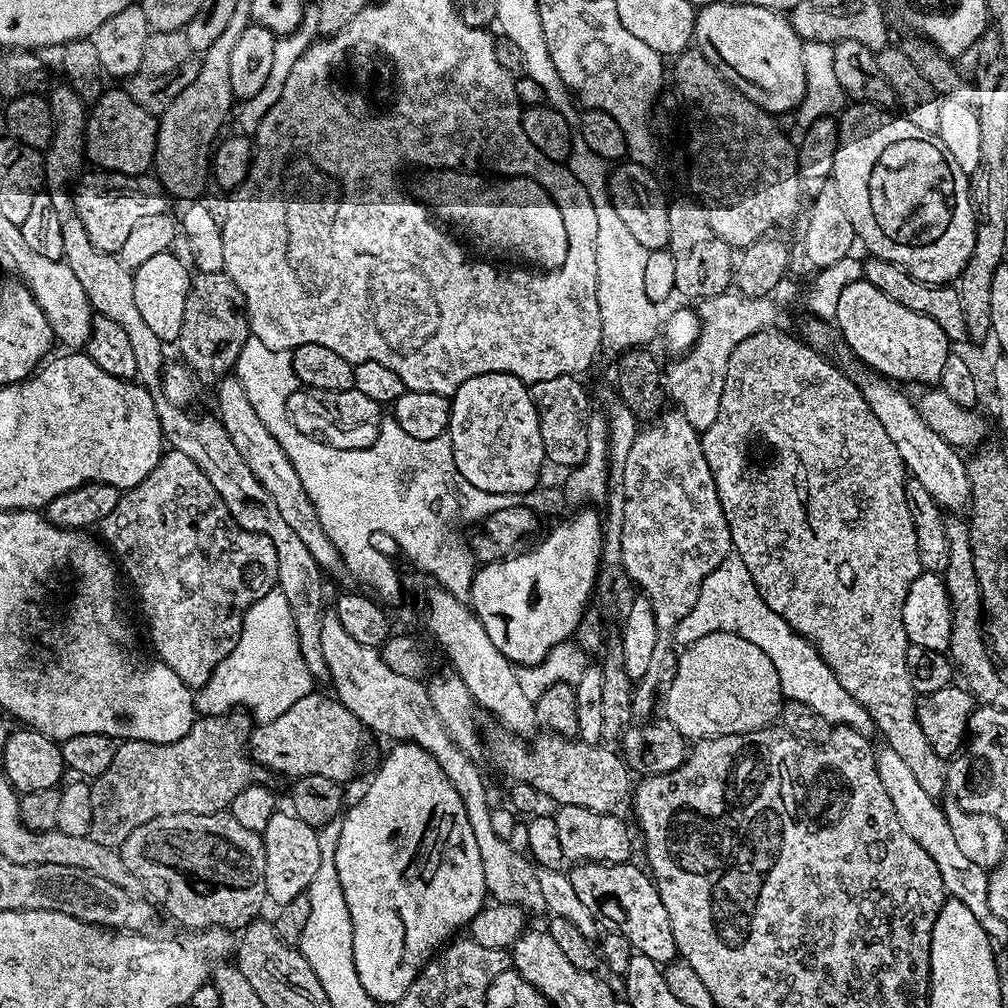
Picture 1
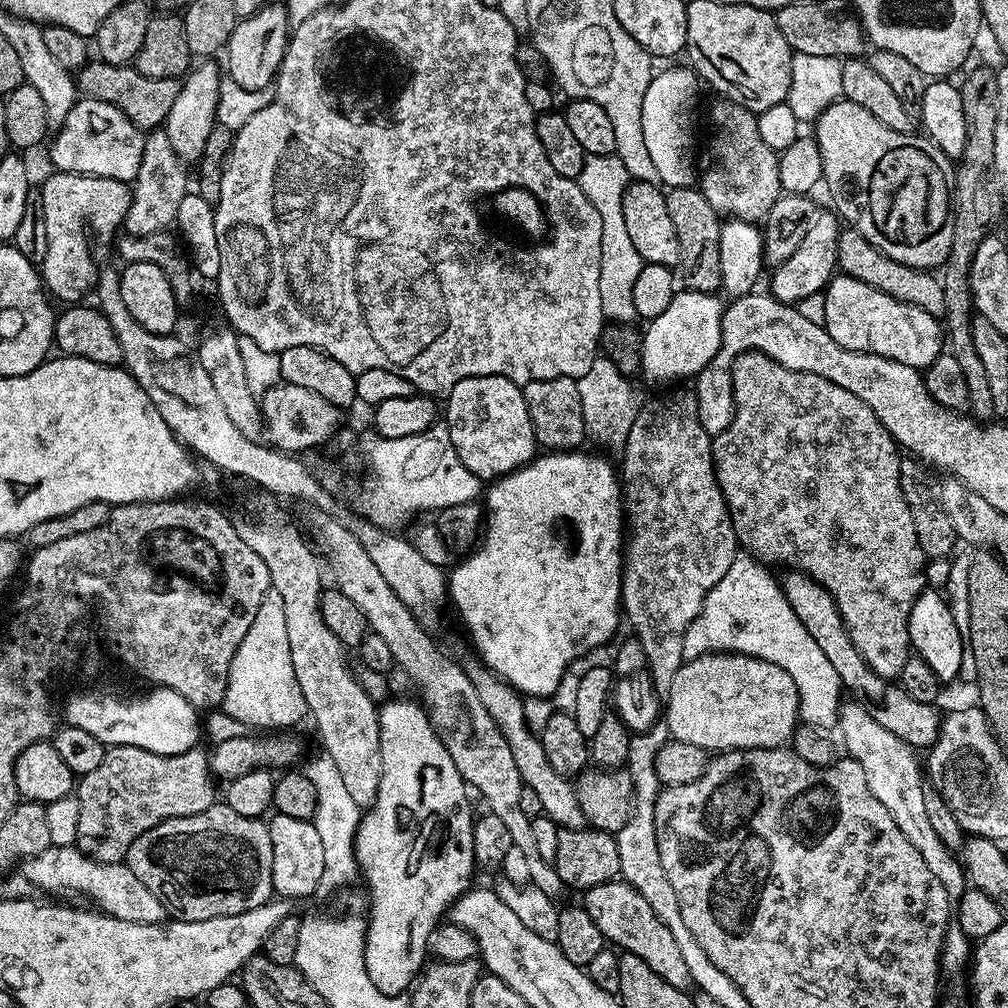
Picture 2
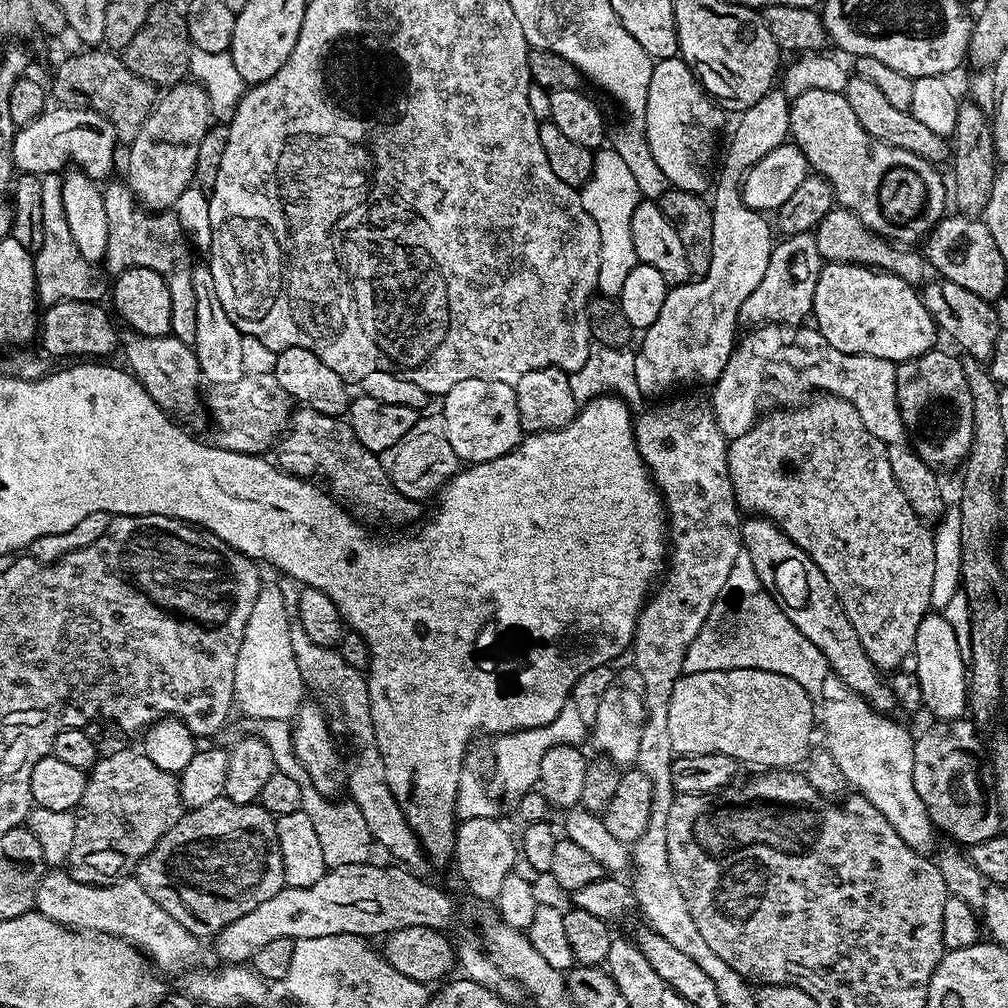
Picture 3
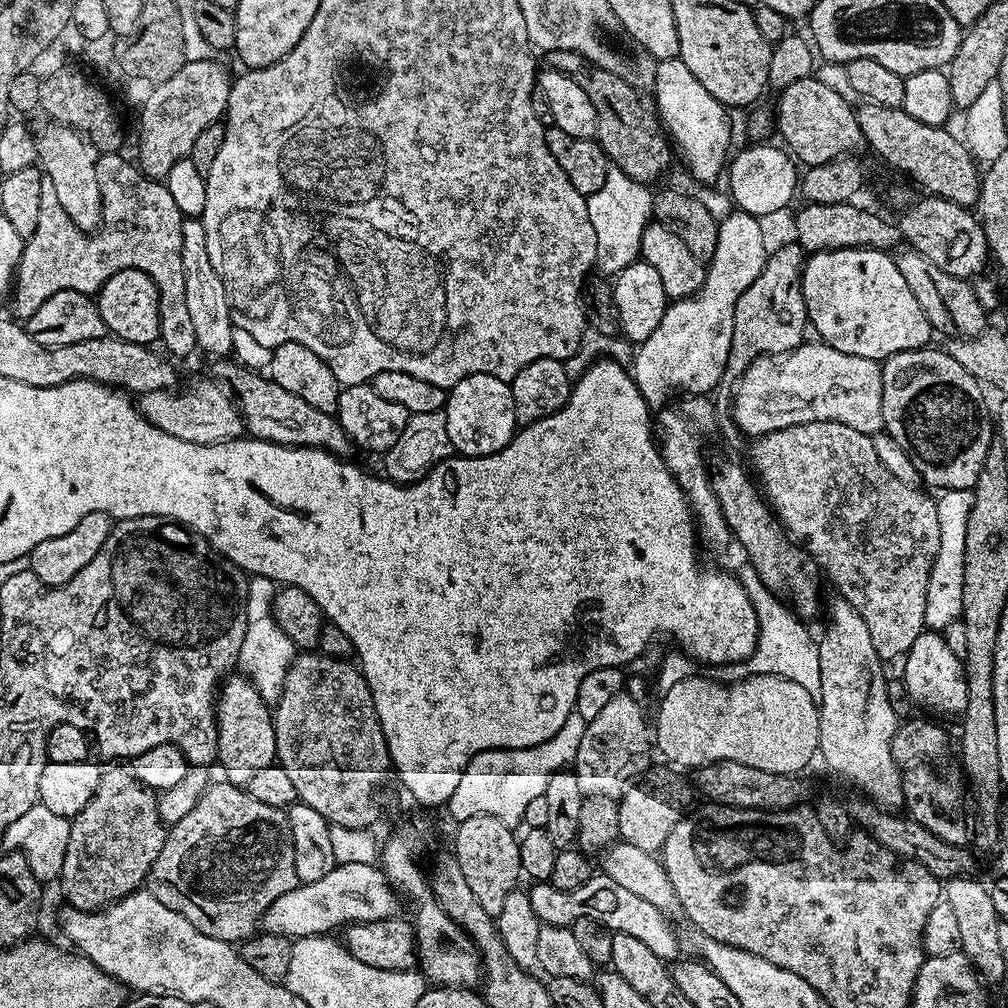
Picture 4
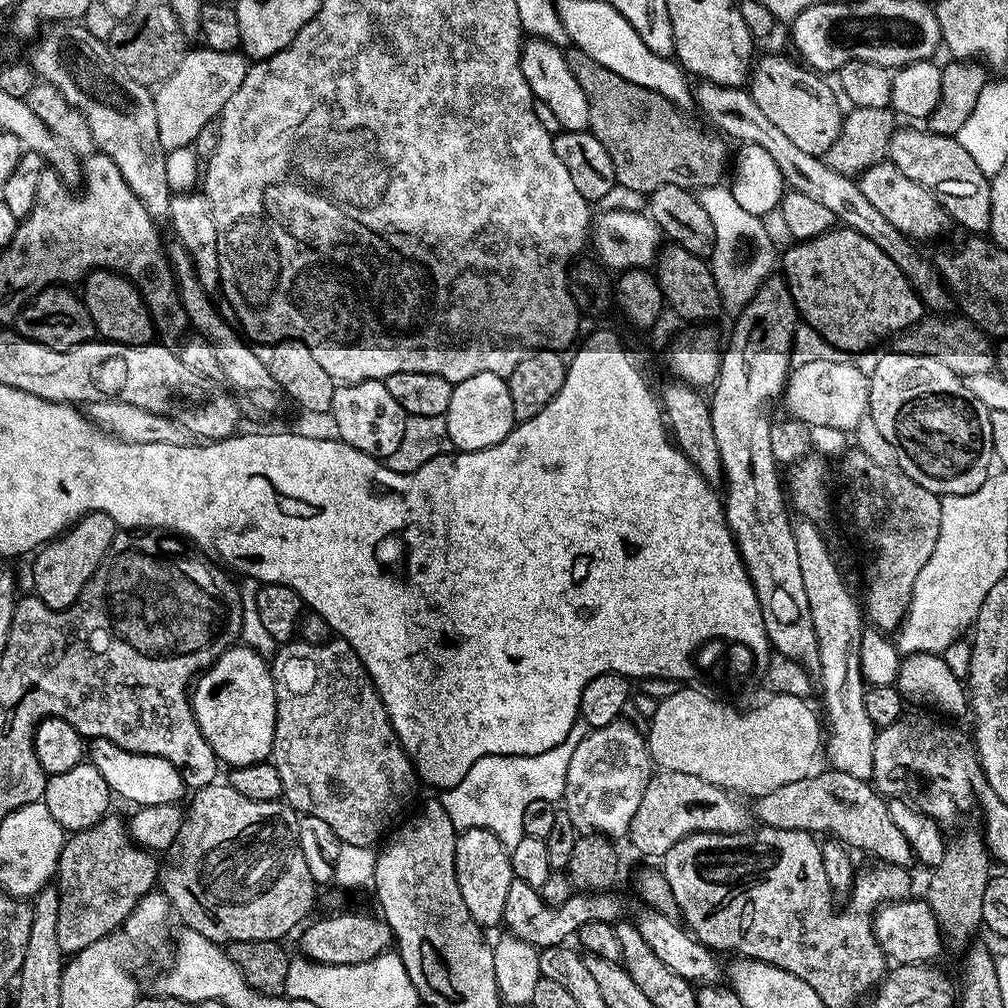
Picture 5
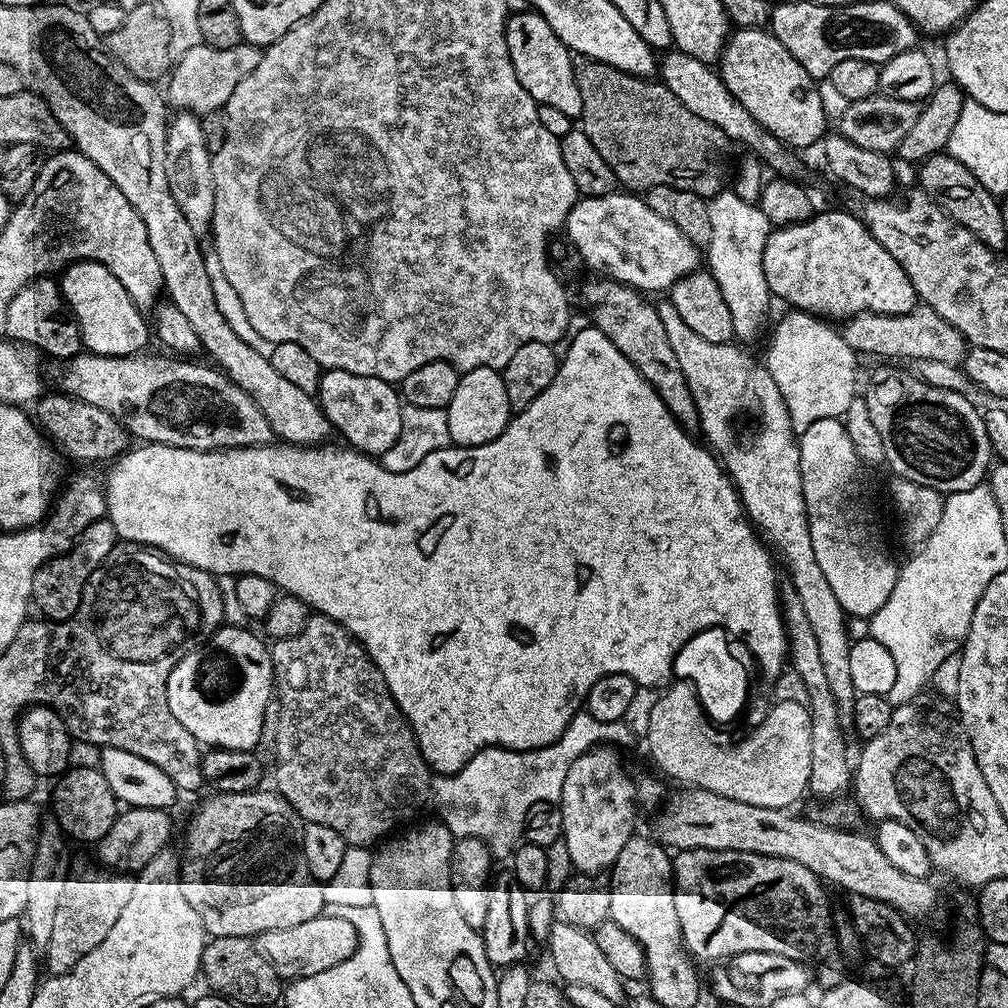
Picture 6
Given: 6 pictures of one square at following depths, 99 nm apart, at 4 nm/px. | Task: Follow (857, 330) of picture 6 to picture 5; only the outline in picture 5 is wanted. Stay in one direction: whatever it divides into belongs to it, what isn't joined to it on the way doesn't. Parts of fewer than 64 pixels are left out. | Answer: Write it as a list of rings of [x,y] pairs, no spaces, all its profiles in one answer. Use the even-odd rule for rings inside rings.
[[[932,314],[921,319],[920,323],[913,324],[911,328],[895,337],[895,351],[938,358],[938,362],[950,366],[950,370],[965,378],[970,374],[986,374],[993,371],[996,367],[996,354],[993,345],[991,343],[988,345],[989,333],[977,328],[967,318],[947,320],[948,318],[944,314]]]

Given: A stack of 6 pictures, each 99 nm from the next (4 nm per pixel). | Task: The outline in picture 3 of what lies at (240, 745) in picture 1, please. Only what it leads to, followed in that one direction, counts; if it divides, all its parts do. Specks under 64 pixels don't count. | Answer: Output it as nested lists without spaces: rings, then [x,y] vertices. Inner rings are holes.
[[[124,748],[121,752],[101,755],[88,772],[86,794],[82,794],[80,807],[75,809],[74,846],[68,855],[67,867],[75,880],[87,884],[115,884],[117,880],[131,877],[141,858],[150,854],[154,846],[173,828],[185,814],[180,800],[180,782],[175,772],[158,770],[154,762],[143,751],[131,752]]]

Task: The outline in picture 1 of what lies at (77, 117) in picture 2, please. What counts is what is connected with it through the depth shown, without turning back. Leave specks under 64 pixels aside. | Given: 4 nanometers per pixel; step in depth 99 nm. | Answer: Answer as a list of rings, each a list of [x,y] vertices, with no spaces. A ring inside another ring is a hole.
[[[116,88],[104,90],[99,100],[91,105],[86,116],[86,127],[84,130],[84,143],[86,145],[86,156],[92,160],[97,169],[106,172],[121,172],[127,176],[143,176],[153,167],[156,158],[156,129],[158,120],[153,113],[142,110],[134,98],[126,90],[120,92]]]

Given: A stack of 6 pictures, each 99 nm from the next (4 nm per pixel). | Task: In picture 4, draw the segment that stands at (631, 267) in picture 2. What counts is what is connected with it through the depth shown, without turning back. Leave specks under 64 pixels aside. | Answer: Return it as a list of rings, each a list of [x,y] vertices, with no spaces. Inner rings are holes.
[[[612,166],[606,174],[606,182],[602,182],[600,189],[594,190],[594,194],[590,194],[586,199],[594,234],[598,234],[595,271],[601,277],[615,278],[638,260],[642,234],[653,219],[653,189]]]

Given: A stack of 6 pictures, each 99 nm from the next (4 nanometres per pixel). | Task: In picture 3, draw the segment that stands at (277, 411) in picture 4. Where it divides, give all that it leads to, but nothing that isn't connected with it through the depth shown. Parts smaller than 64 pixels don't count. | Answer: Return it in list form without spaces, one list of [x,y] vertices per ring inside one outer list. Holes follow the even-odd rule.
[[[297,407],[292,413],[291,420],[287,421],[286,431],[275,445],[275,452],[275,463],[285,472],[292,476],[299,476],[301,480],[319,482],[337,500],[347,505],[361,521],[369,525],[380,524],[383,520],[388,524],[413,523],[412,525],[415,525],[421,519],[421,501],[411,500],[409,496],[396,489],[394,482],[388,476],[388,471],[384,469],[383,459],[377,453],[366,450],[362,442],[358,442],[358,434],[354,434],[352,425],[348,423],[347,419],[330,414],[318,414],[318,410],[313,408]]]

